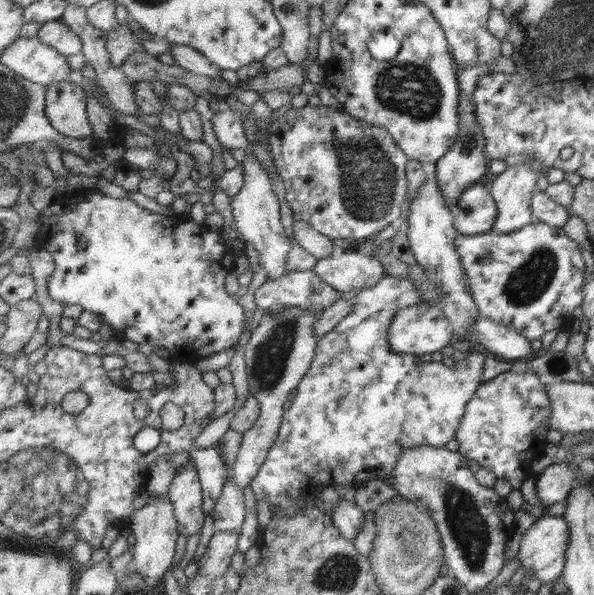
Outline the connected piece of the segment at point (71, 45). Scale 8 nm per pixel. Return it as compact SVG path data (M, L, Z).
M62 20L45 22L38 30L37 38L66 56L83 53L83 41L80 36Z

